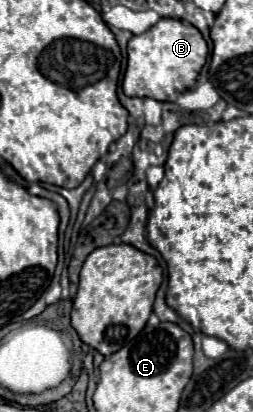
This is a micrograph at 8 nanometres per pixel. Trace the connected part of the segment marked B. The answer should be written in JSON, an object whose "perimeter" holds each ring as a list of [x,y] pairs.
{"perimeter":[[[161,17],[145,33],[133,35],[127,43],[127,69],[123,75],[123,93],[127,97],[151,97],[157,101],[175,101],[179,93],[191,89],[201,67],[207,61],[207,41],[197,27],[179,19]]]}

